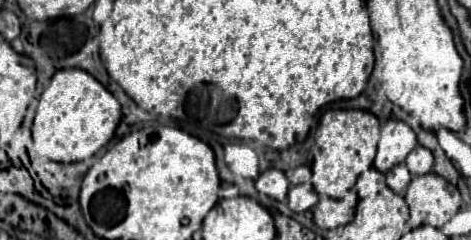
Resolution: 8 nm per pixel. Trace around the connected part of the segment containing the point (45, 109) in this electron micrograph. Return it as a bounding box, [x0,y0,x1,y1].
[33,68,121,162]

